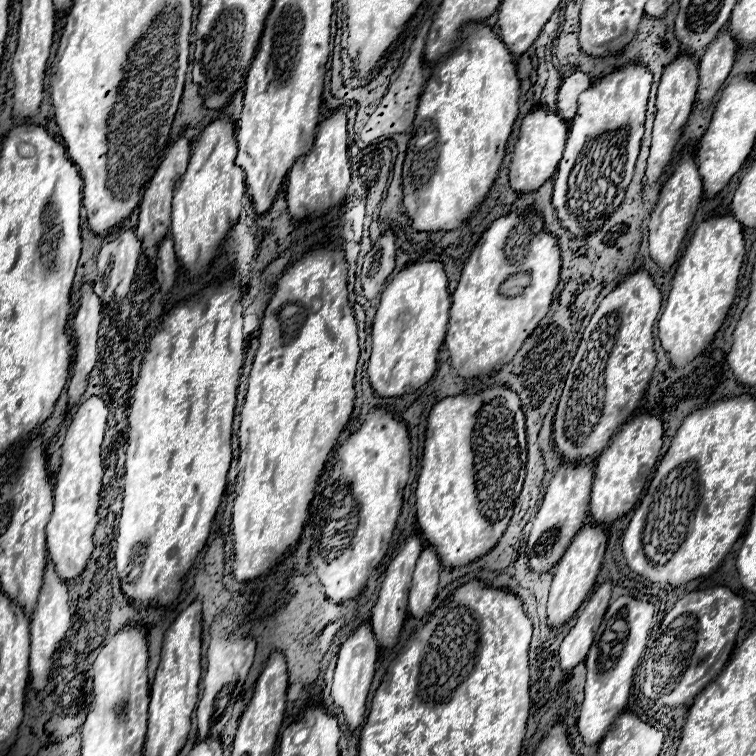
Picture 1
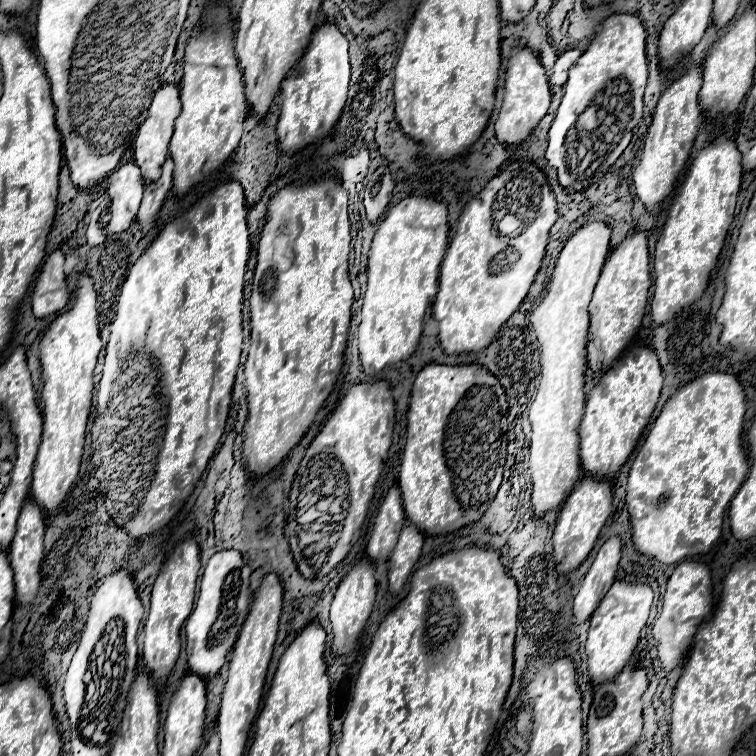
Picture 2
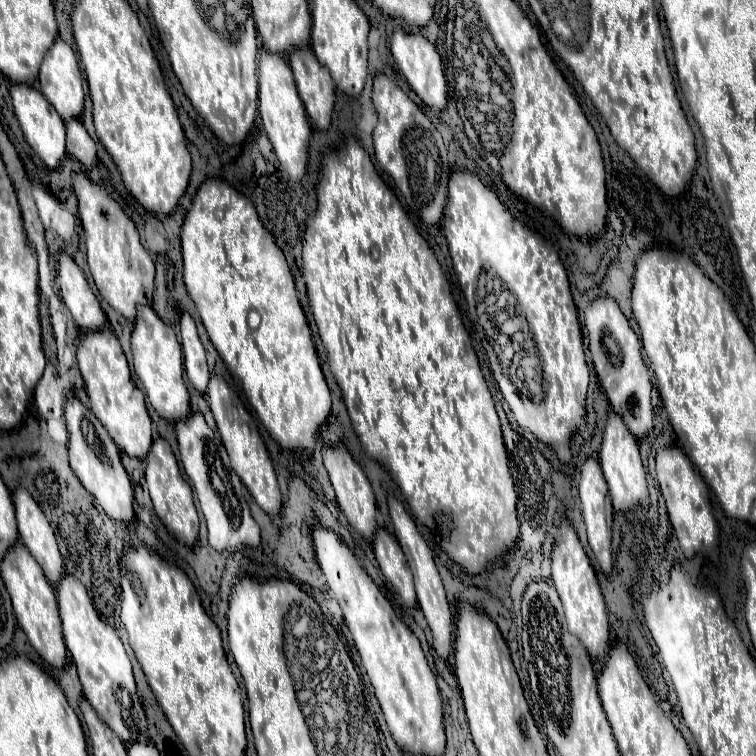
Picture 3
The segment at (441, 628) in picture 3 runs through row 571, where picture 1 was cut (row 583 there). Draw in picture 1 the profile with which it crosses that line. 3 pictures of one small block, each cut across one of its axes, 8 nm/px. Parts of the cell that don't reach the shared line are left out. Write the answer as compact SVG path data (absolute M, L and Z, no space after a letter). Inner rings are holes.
M432 548L422 550L416 562L412 588L408 596L408 612L414 618L422 618L426 610L432 606L438 592L438 572L440 572L440 560L436 552Z

